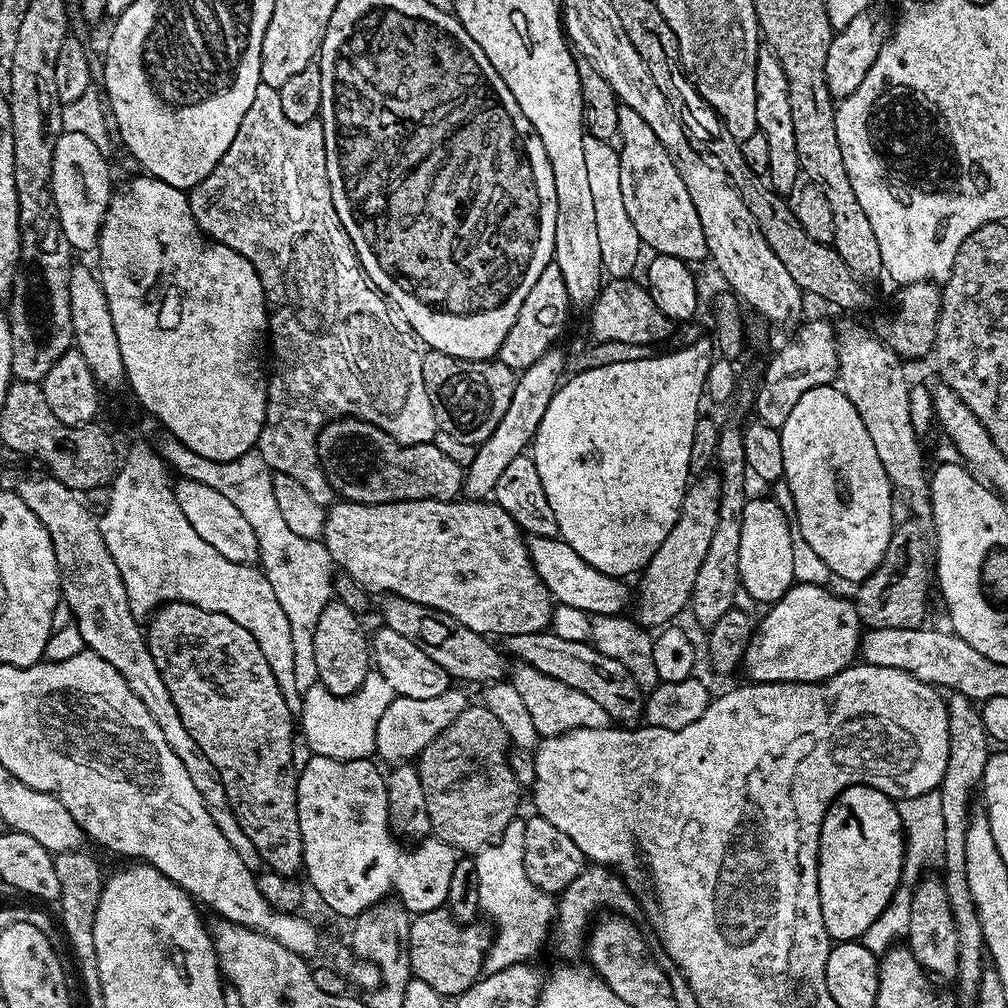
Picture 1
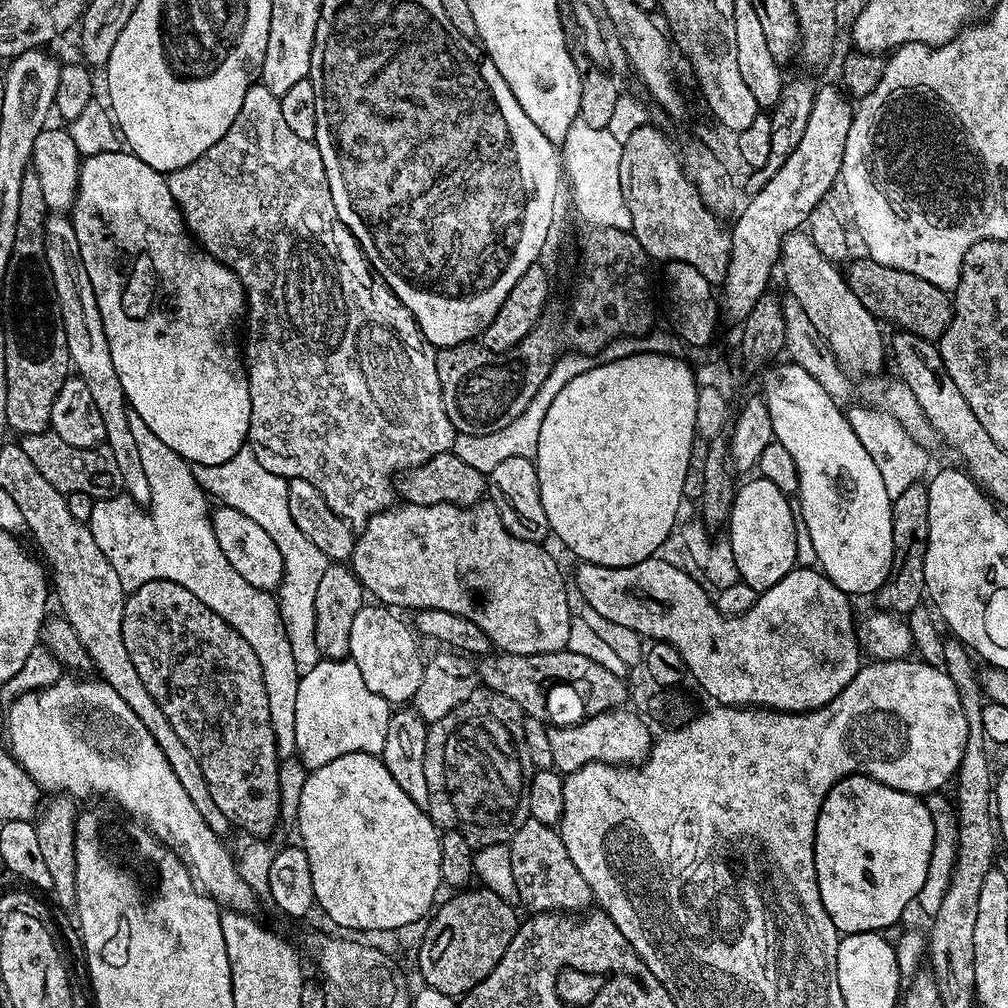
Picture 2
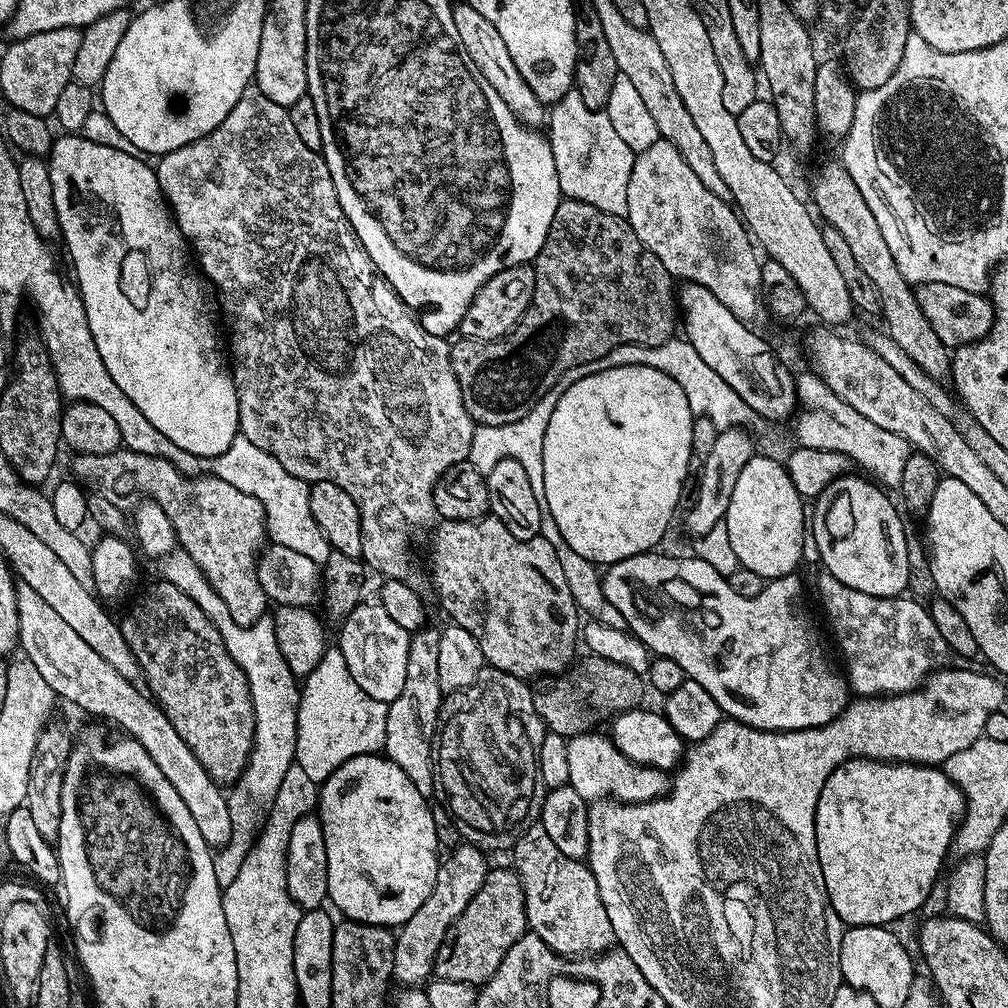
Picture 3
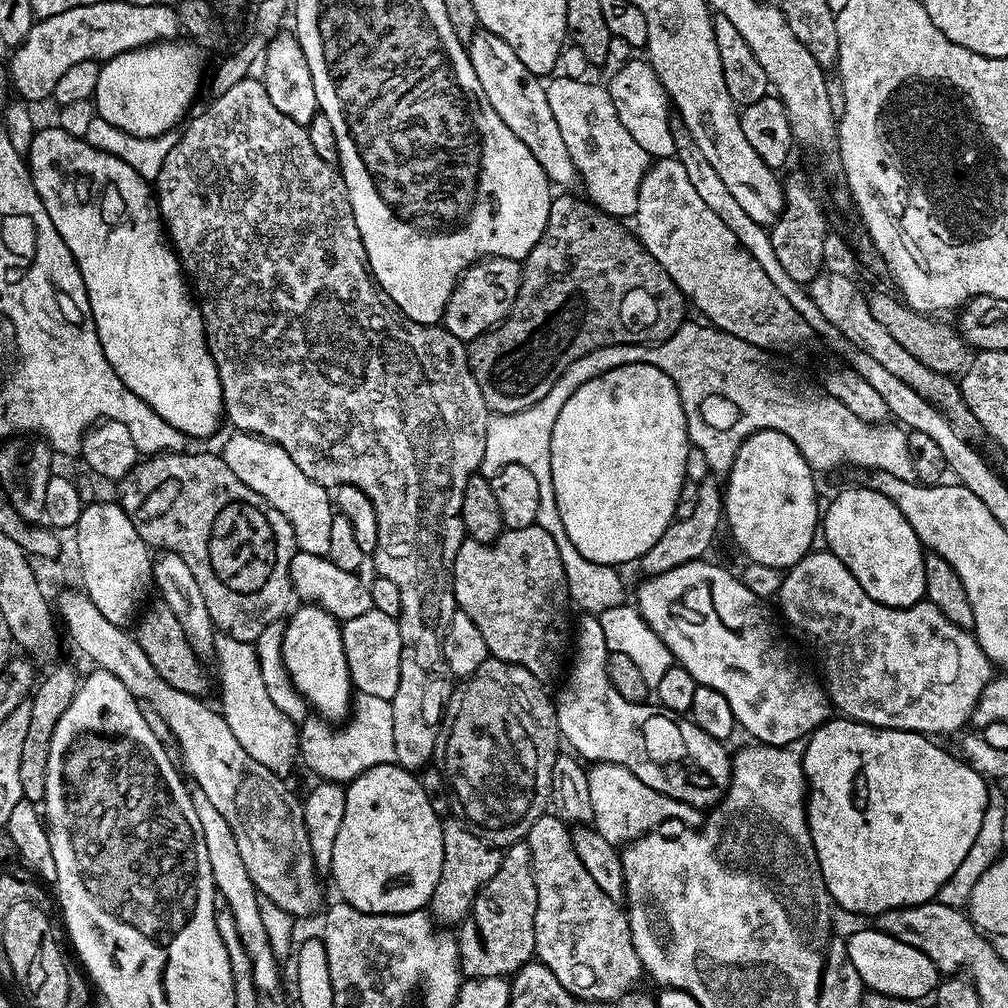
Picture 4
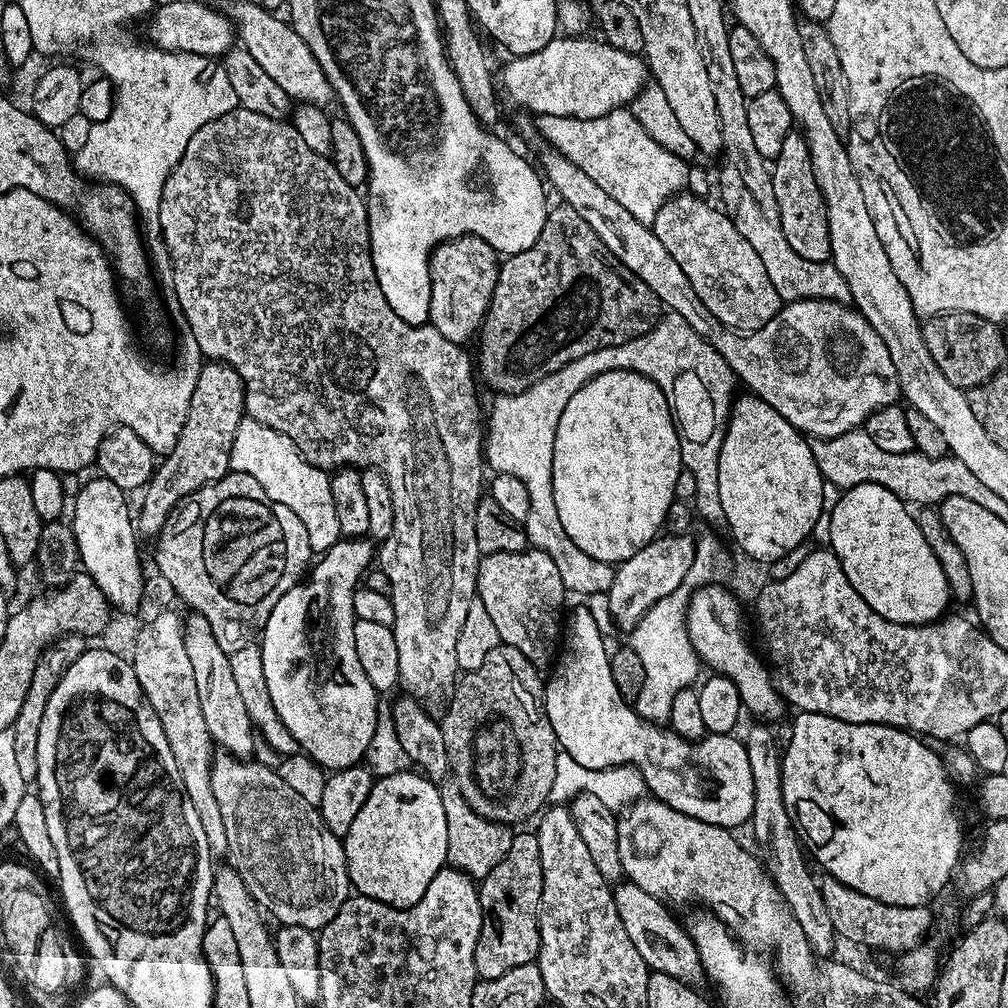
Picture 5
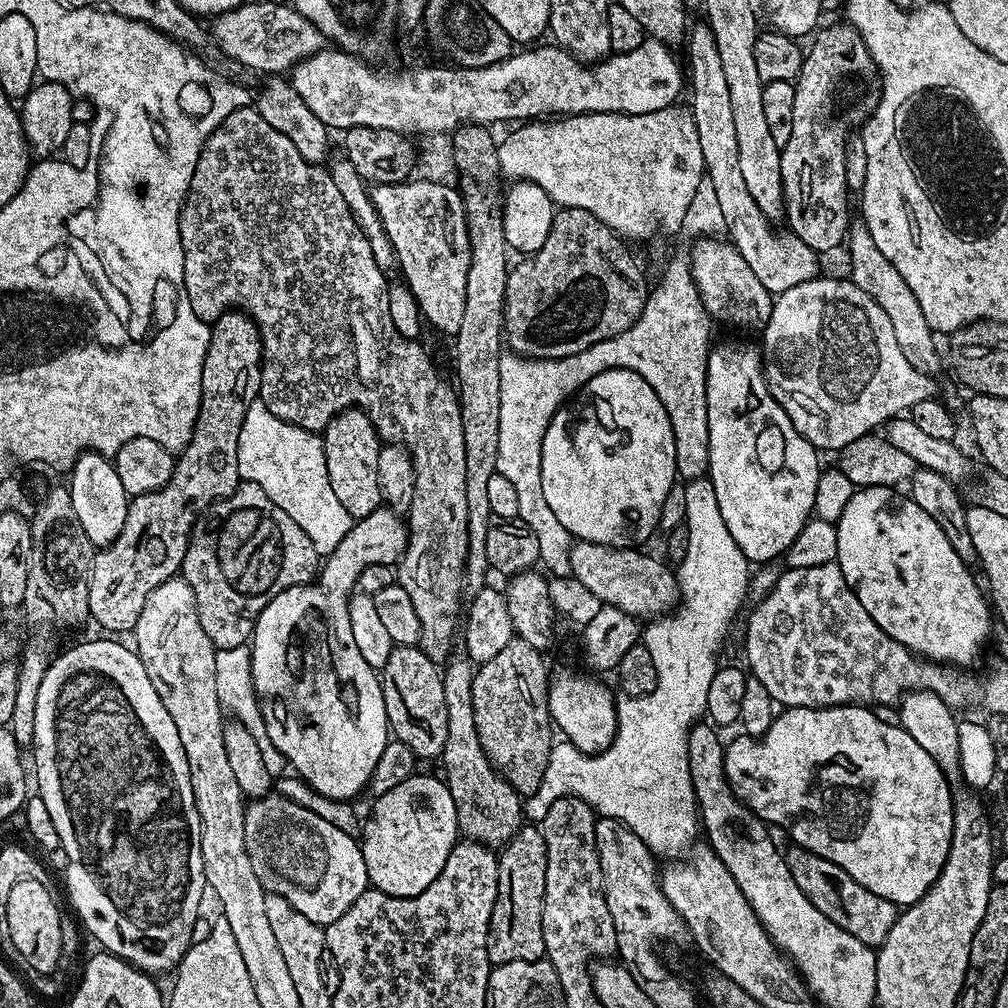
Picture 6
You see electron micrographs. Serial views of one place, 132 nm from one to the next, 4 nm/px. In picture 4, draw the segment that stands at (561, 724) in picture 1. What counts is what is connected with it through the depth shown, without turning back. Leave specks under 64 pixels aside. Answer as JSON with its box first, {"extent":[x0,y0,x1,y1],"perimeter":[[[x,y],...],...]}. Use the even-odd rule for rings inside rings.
{"extent":[587,763,698,846],"perimeter":[[[593,763],[587,769],[590,788],[591,823],[606,842],[615,846],[627,846],[640,836],[647,836],[659,824],[667,820],[692,820],[698,816],[697,809],[678,802],[658,790],[650,790],[646,782],[639,780],[630,770],[617,764]]]}

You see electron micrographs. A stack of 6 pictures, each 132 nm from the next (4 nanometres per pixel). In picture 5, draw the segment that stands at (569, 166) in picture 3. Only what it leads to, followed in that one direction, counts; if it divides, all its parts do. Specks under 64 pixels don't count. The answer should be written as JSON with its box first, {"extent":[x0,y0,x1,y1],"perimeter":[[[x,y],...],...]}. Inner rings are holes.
{"extent":[538,107,689,226],"perimeter":[[[627,107],[589,120],[542,116],[538,120],[538,132],[548,139],[545,141],[551,147],[590,174],[610,198],[622,202],[622,206],[643,224],[650,226],[661,206],[686,185],[689,163],[661,147]]]}

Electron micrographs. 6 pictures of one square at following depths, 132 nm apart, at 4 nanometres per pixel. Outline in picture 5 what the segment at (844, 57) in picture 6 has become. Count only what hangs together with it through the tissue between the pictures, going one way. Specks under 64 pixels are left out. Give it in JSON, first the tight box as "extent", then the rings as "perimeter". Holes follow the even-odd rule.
{"extent":[770,130,831,262],"perimeter":[[[794,130],[788,135],[786,142],[782,142],[782,150],[776,155],[770,171],[774,198],[778,198],[778,210],[782,218],[782,234],[786,234],[786,242],[790,242],[790,247],[798,254],[802,254],[802,258],[810,258],[810,262],[831,261],[830,226],[826,222],[826,202],[822,198],[822,190],[818,188],[818,182],[814,176],[814,166],[810,162],[808,143],[804,141],[803,135],[799,131]]]}

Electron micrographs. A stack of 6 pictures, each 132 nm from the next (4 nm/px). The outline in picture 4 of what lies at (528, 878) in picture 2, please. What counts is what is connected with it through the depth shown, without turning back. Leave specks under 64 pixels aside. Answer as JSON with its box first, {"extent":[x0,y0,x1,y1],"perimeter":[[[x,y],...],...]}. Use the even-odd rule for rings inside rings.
{"extent":[526,815,642,1002],"perimeter":[[[542,815],[534,822],[534,826],[530,826],[526,843],[532,855],[534,886],[538,890],[538,906],[534,914],[535,959],[545,964],[550,974],[554,974],[558,982],[562,982],[571,996],[580,1000],[615,1002],[627,997],[639,985],[636,983],[642,977],[640,959],[632,945],[627,915],[622,911],[621,905],[607,897],[593,878],[590,878],[582,859],[575,853],[569,825],[559,815]]]}

